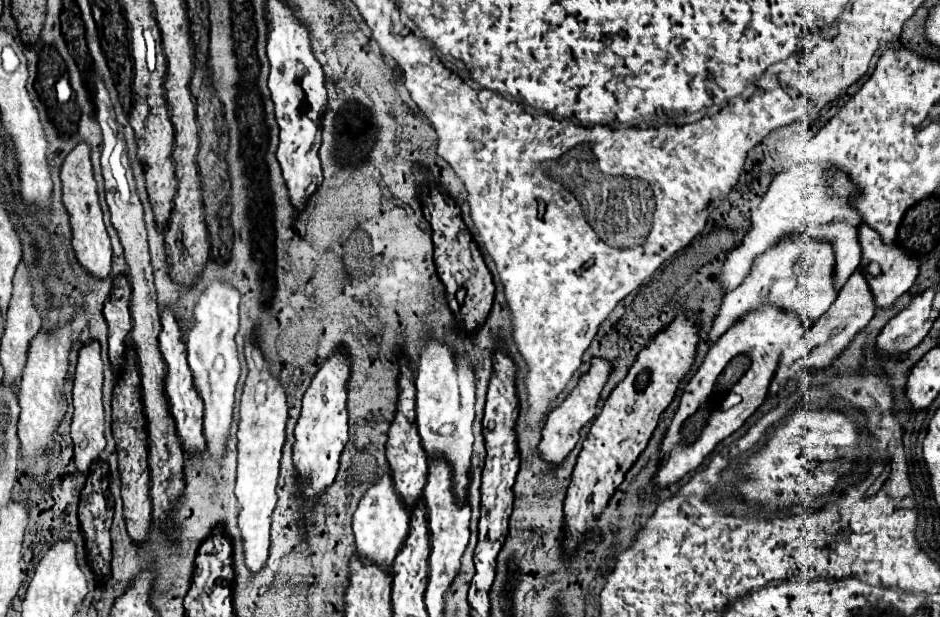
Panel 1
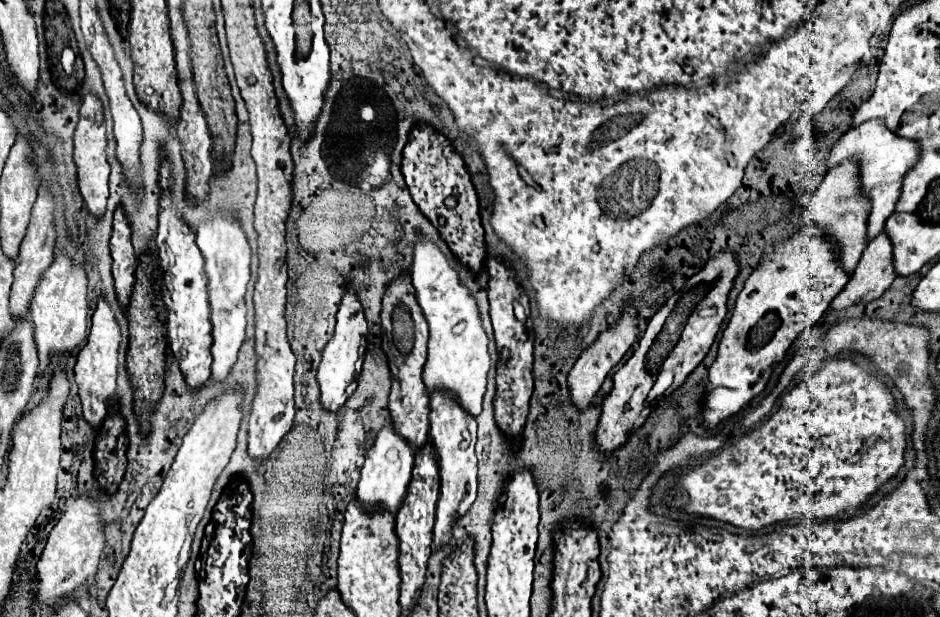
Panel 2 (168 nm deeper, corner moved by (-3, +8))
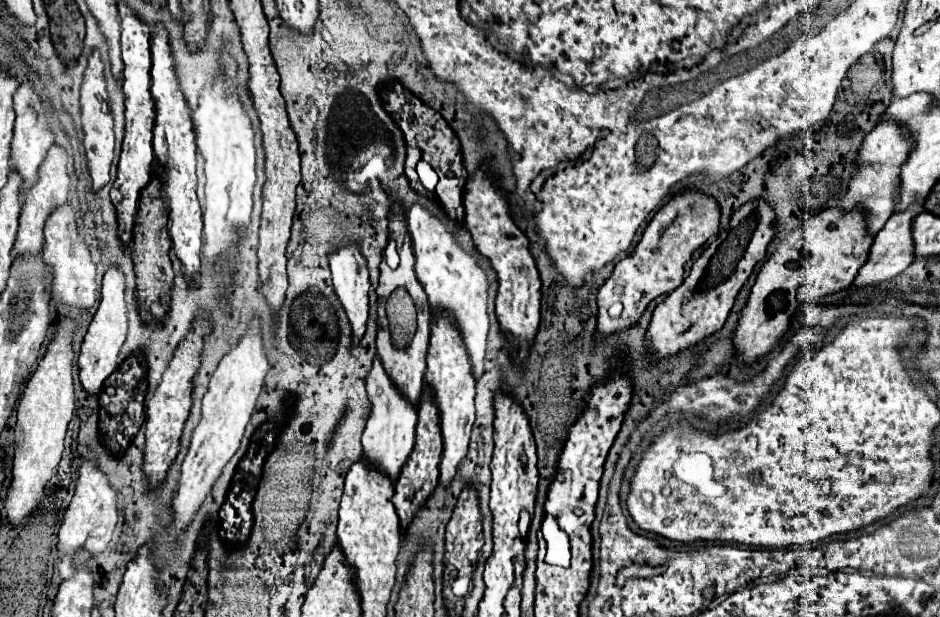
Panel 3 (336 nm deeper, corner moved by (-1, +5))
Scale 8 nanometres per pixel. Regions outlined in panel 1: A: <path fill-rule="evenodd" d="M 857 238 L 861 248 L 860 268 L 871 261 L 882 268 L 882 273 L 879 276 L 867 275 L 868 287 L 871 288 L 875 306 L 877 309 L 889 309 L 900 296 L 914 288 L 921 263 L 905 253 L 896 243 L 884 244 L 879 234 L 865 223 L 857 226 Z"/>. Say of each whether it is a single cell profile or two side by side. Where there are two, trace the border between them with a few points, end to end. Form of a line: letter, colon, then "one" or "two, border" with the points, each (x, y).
A: one

